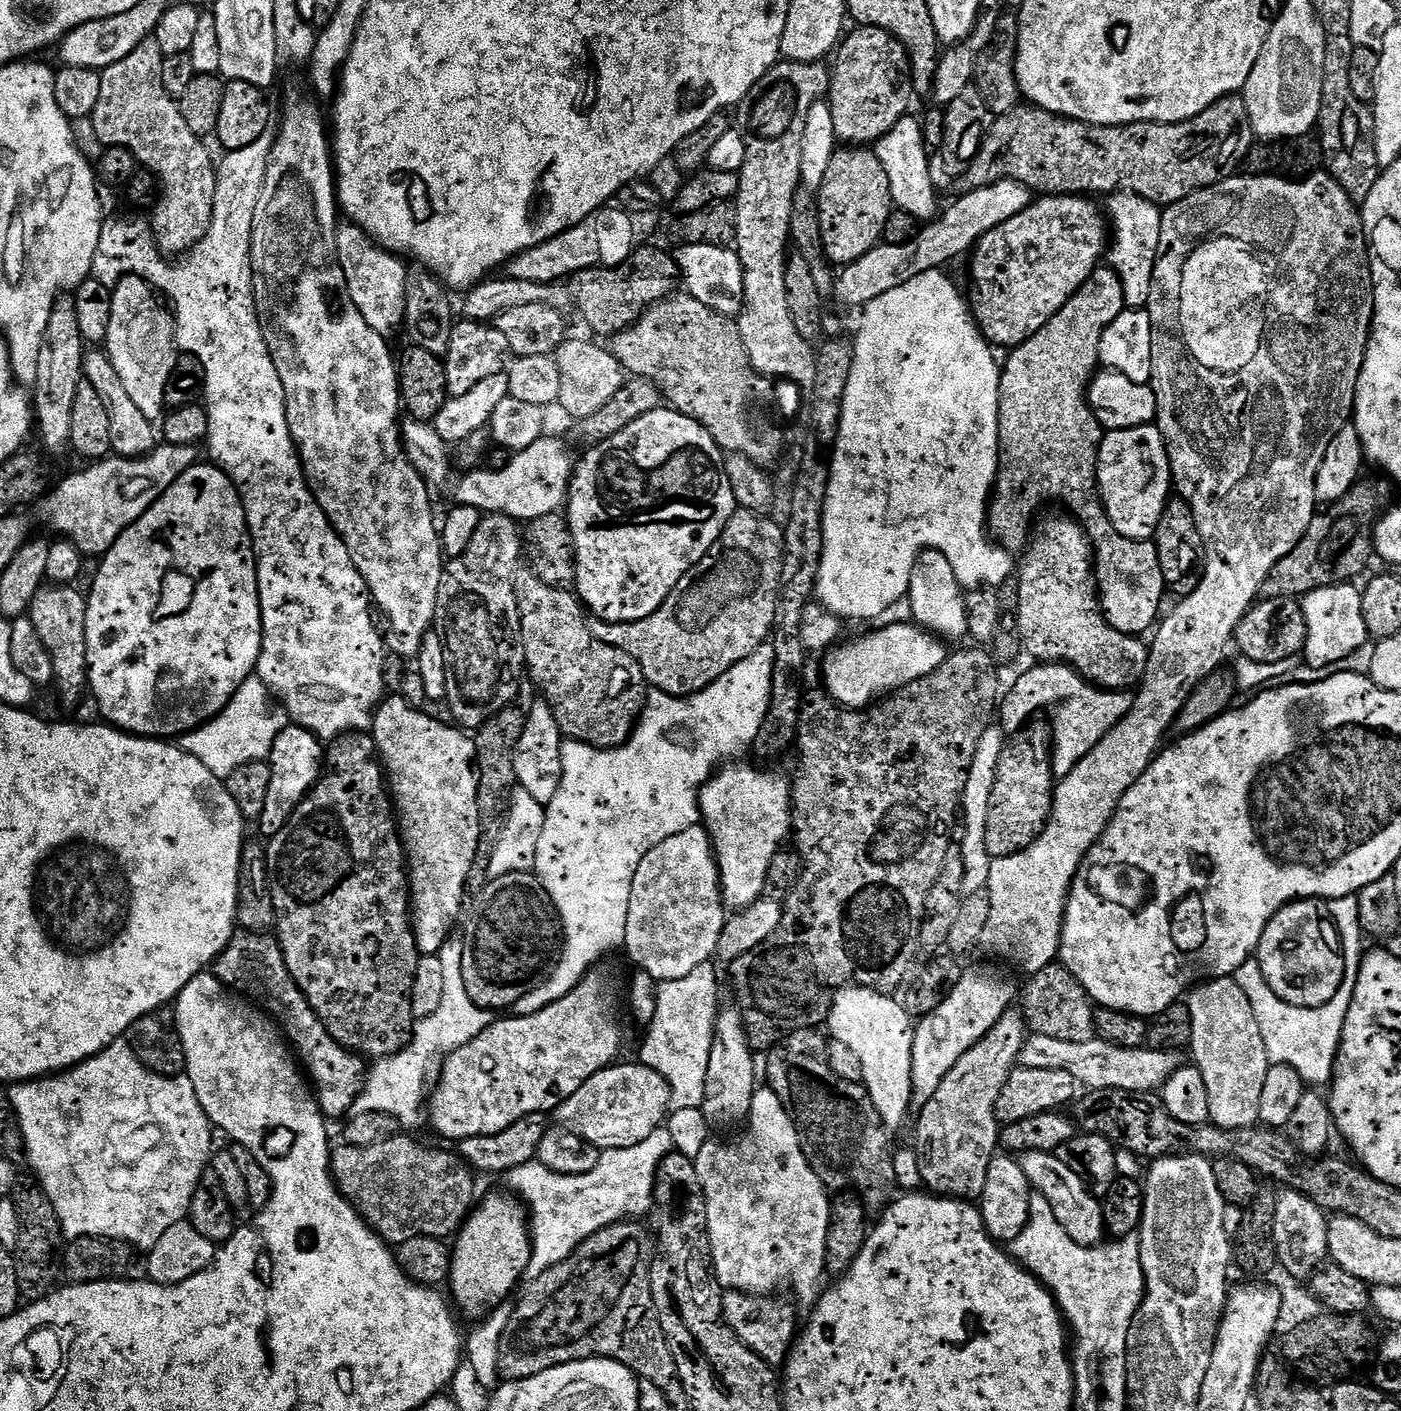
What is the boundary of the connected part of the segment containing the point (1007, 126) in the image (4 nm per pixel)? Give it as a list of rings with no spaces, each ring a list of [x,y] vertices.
[[[1233,94],[1231,96],[1223,96],[1217,104],[1212,104],[1206,110],[1202,110],[1202,114],[1198,114],[1194,118],[1190,118],[1186,122],[1178,122],[1177,124],[1155,124],[1154,122],[1142,122],[1141,124],[1087,124],[1081,120],[1071,120],[1065,116],[1059,116],[1053,112],[1047,112],[1035,106],[1021,106],[1015,108],[1013,112],[1007,112],[1005,116],[997,116],[993,119],[988,133],[984,139],[984,145],[978,150],[978,154],[974,158],[974,162],[970,162],[970,166],[961,176],[955,177],[956,192],[963,194],[965,192],[973,192],[974,190],[982,190],[982,186],[994,186],[998,182],[1006,182],[1013,180],[1014,182],[1022,182],[1034,194],[1043,194],[1046,196],[1075,196],[1077,194],[1096,194],[1092,192],[1104,192],[1103,194],[1111,194],[1121,190],[1125,192],[1134,192],[1137,196],[1146,198],[1150,203],[1157,206],[1167,206],[1177,204],[1182,198],[1186,198],[1191,192],[1198,188],[1208,188],[1212,184],[1217,184],[1228,179],[1229,176],[1237,175],[1236,168],[1245,163],[1249,150],[1252,149],[1254,143],[1254,133],[1252,123],[1248,120],[1248,111],[1246,110],[1246,102],[1243,95]]]

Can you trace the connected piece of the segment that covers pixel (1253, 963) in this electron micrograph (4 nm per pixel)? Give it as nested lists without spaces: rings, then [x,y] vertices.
[[[1259,959],[1246,961],[1236,972],[1234,979],[1238,982],[1238,986],[1242,986],[1242,990],[1246,990],[1246,998],[1250,998],[1250,1006],[1254,1006],[1254,1018],[1258,1018],[1258,1026],[1262,1026],[1262,1038],[1266,1042],[1269,1061],[1273,1065],[1285,1064],[1298,1070],[1307,1085],[1331,1085],[1332,1077],[1338,1067],[1340,1039],[1354,994],[1356,972],[1345,971],[1344,981],[1338,994],[1334,994],[1330,1002],[1317,1008],[1299,1008],[1278,998],[1278,994],[1270,990],[1262,974]]]

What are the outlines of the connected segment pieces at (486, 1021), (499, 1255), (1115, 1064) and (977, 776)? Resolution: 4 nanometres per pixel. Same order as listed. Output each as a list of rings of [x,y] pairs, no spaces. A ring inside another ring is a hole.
[[[458,932],[448,937],[443,944],[439,958],[445,971],[445,993],[438,1014],[417,1021],[413,1025],[412,1037],[402,1051],[385,1057],[379,1068],[369,1073],[364,1089],[354,1102],[351,1115],[366,1113],[386,1113],[398,1118],[400,1127],[406,1132],[415,1132],[423,1124],[426,1116],[421,1109],[427,1105],[432,1085],[439,1079],[447,1054],[469,1044],[482,1030],[495,1023],[496,1016],[491,1009],[480,1008],[470,998],[462,981],[462,962],[467,952],[467,939]]]
[[[492,1192],[484,1201],[481,1199],[469,1212],[454,1240],[451,1299],[468,1316],[483,1317],[493,1306],[504,1302],[512,1291],[515,1293],[516,1283],[525,1279],[532,1261],[530,1213],[515,1195],[504,1192]]]
[[[1032,1034],[1024,1041],[1019,1063],[1025,1068],[1036,1070],[1065,1068],[1067,1072],[1072,1073],[1077,1085],[1088,1090],[1113,1088],[1131,1092],[1156,1092],[1163,1089],[1167,1080],[1180,1069],[1182,1065],[1180,1056],[1179,1051],[1164,1052],[1151,1046],[1123,1048],[1099,1038],[1090,1042],[1062,1042],[1062,1038],[1046,1038]]]
[[[993,726],[982,734],[982,742],[978,742],[978,750],[974,754],[974,762],[970,766],[970,774],[966,782],[966,790],[962,801],[962,828],[964,824],[964,841],[958,844],[962,862],[966,862],[966,886],[964,895],[978,894],[978,890],[988,887],[990,866],[993,856],[986,850],[986,818],[990,814],[990,794],[994,790],[998,762],[1004,753],[1006,733],[1003,728]]]

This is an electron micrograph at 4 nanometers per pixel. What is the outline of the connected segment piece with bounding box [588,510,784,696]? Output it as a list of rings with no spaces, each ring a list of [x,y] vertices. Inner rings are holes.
[[[737,510],[730,522],[726,522],[718,542],[714,542],[708,553],[682,578],[682,582],[674,586],[666,602],[662,602],[654,614],[625,624],[592,618],[588,620],[588,628],[602,642],[630,654],[630,658],[638,662],[645,681],[655,691],[671,696],[693,696],[701,692],[722,678],[726,670],[750,658],[750,654],[762,647],[774,631],[776,603],[780,600],[784,529],[768,519],[772,518],[759,512]]]

